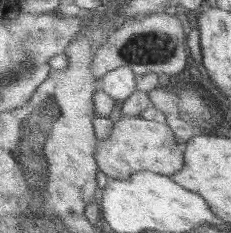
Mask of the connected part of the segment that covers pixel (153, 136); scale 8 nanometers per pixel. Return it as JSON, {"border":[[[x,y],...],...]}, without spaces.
{"border":[[[116,116],[114,129],[108,139],[97,140],[95,151],[98,166],[107,178],[126,179],[136,171],[152,171],[171,177],[184,169],[185,150],[176,142],[174,132],[167,123],[156,122],[142,116]]]}

